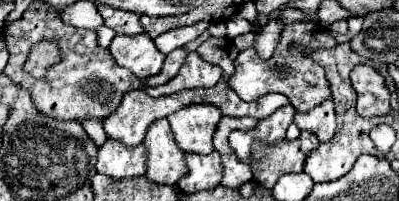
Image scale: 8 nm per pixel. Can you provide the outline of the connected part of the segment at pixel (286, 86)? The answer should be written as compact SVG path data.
M292 23L292 25L284 27L276 53L268 61L260 59L254 49L240 51L240 55L234 61L236 73L228 81L230 87L244 101L254 101L268 93L282 93L290 99L290 103L294 105L296 111L314 109L318 103L322 103L330 97L330 83L326 81L324 69L320 69L320 65L316 65L312 59L306 59L300 51L290 47L292 43L304 43L306 39L308 39L308 23Z

